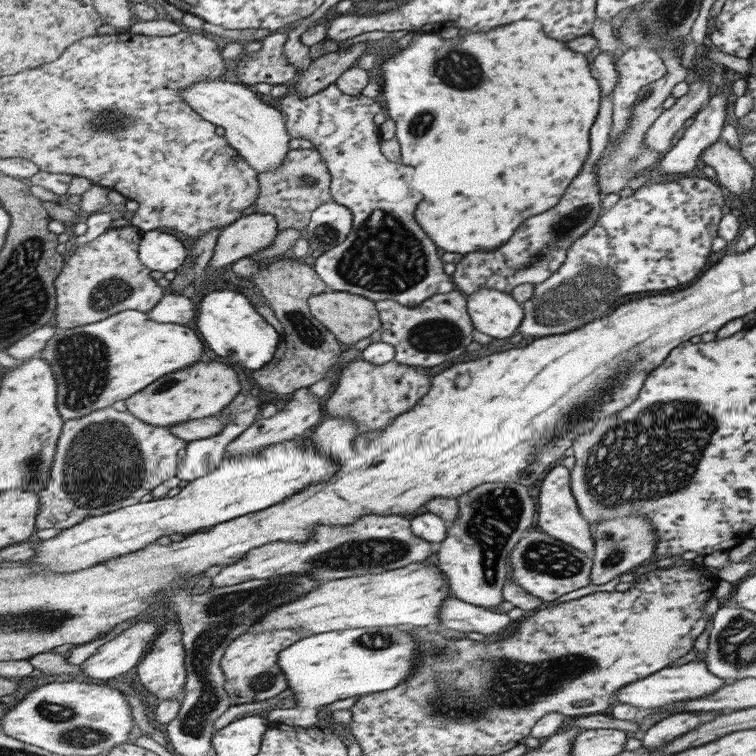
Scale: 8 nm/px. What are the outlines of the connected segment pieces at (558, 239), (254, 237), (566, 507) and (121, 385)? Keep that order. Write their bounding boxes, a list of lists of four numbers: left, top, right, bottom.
[[455,94,614,296],[205,213,280,272],[539,465,596,555],[35,310,205,421]]

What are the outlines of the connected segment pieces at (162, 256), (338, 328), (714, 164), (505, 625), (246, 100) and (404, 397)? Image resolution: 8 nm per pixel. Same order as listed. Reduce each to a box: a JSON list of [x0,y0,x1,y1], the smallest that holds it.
[[139,231,188,273],[309,290,382,346],[699,140,754,207],[441,595,515,636],[180,78,292,174],[324,358,433,435]]

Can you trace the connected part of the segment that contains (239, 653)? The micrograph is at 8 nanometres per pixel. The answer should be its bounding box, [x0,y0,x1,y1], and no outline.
[221,630,304,704]

